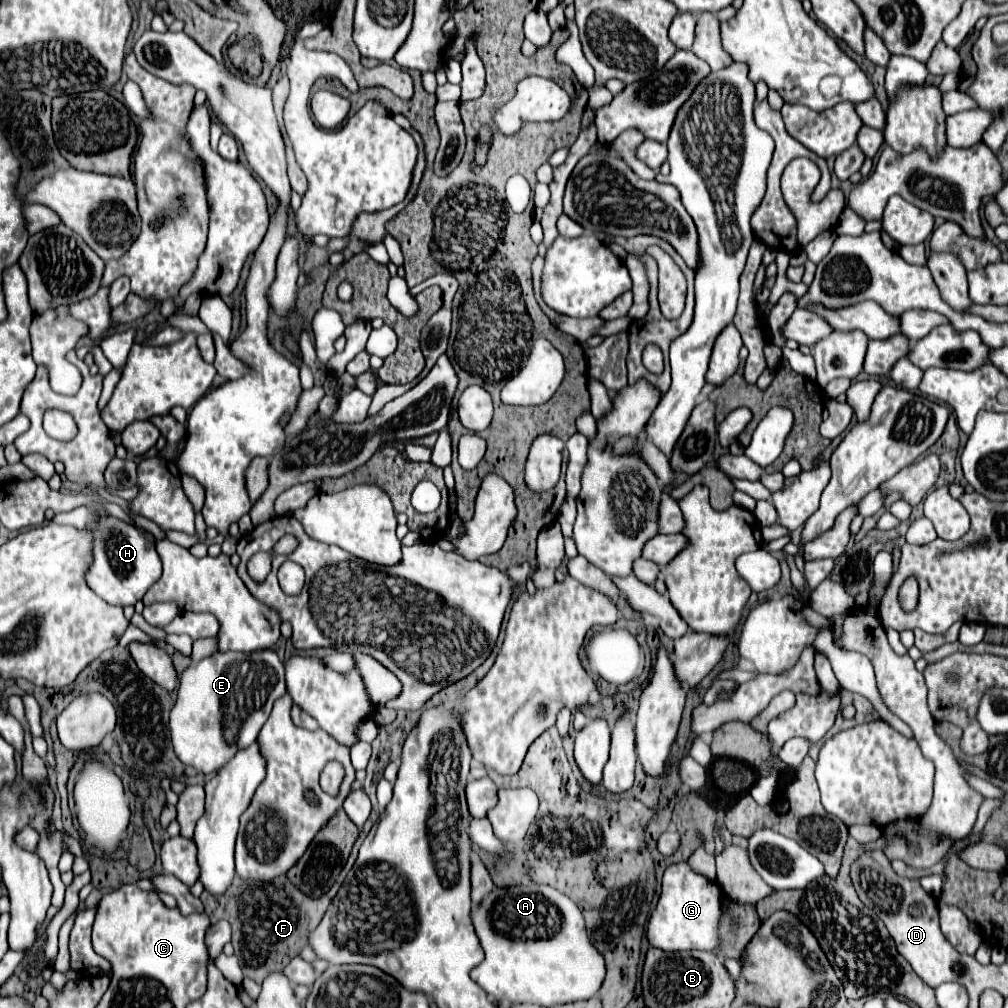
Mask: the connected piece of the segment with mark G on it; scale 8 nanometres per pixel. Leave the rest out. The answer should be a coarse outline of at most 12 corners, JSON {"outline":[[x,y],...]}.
{"outline":[[688,863],[670,865],[648,945],[712,951],[720,885]]}

